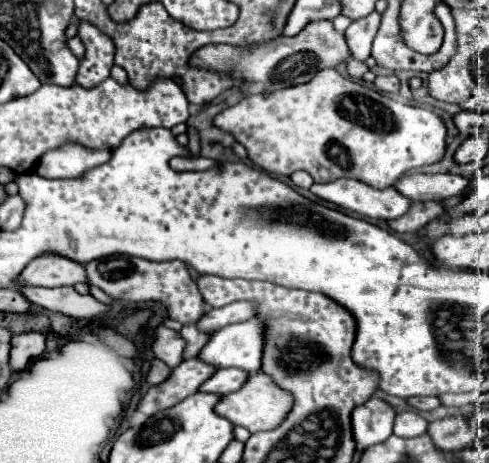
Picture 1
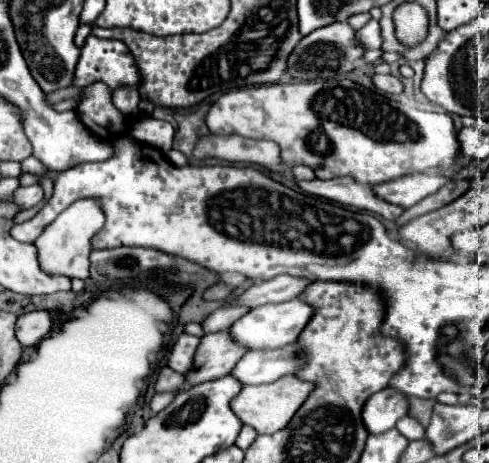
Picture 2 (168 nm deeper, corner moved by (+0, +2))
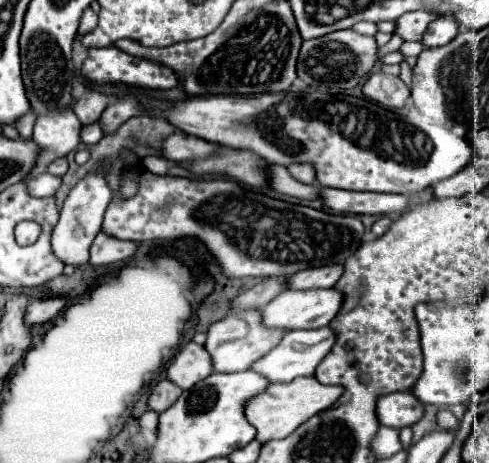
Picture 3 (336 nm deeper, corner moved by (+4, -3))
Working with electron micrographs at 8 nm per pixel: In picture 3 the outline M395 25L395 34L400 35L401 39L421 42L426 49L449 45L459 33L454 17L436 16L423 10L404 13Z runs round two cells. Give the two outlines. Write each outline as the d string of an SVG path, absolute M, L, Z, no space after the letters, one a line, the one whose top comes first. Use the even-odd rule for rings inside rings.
M409 11L395 21L395 34L400 35L404 41L421 42L426 28L435 18L437 18L436 14L429 11Z
M437 16L432 20L432 24L428 25L421 44L423 48L430 49L449 45L459 33L459 25L452 16Z

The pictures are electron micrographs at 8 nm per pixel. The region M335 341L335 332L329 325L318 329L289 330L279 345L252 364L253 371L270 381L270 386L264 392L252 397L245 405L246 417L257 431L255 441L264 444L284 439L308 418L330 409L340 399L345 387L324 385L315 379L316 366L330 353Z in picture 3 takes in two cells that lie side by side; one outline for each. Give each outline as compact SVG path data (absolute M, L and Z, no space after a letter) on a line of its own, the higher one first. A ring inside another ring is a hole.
M326 325L318 329L289 330L274 349L266 356L252 364L253 371L264 375L272 383L289 383L300 377L315 376L316 366L330 353L335 345L336 335L333 329Z
M315 376L300 377L289 383L270 384L264 392L252 397L245 405L246 417L257 431L255 441L264 444L288 437L300 427L300 424L308 421L308 418L330 409L344 392L345 387L324 385L315 379Z

